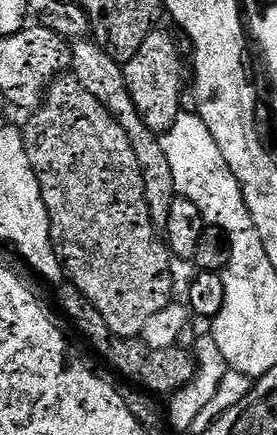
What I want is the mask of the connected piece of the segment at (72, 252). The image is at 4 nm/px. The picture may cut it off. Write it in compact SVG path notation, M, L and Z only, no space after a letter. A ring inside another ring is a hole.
M64 74L52 80L43 107L38 109L34 116L35 120L29 121L27 128L25 127L27 153L29 162L39 179L45 210L49 214L51 244L55 248L57 258L62 263L66 279L75 285L77 291L85 294L85 298L89 298L89 302L93 302L93 306L97 306L101 318L105 318L109 330L113 330L115 336L126 340L142 337L145 322L150 316L157 314L157 310L165 310L165 306L172 303L171 261L173 257L166 243L159 241L158 244L155 241L157 229L149 218L149 206L145 202L145 182L141 178L141 166L137 166L137 154L133 154L133 146L129 146L129 138L125 134L125 130L121 130L121 126L113 118L113 114L109 114L109 110L105 110L105 106L101 106L101 102L97 102L97 98L93 98L93 94L89 94L89 90L85 90L85 86L81 86L81 82L77 82L70 74Z

